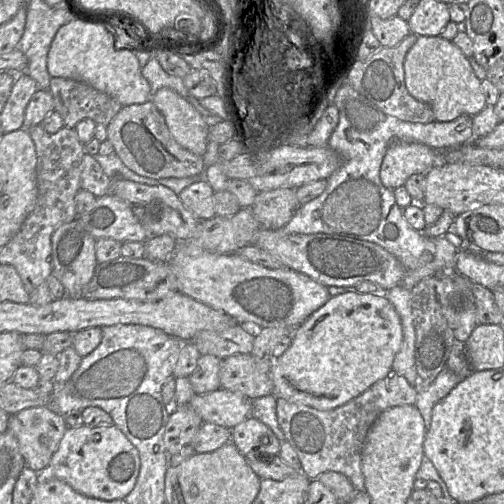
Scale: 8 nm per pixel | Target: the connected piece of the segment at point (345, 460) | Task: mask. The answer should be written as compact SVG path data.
M393 372L378 380L362 394L342 406L322 411L310 406L277 399L276 414L286 441L295 449L301 469L310 480L329 471L344 474L358 492L366 492L362 474L362 447L375 419L385 410L415 405L417 391L405 377Z

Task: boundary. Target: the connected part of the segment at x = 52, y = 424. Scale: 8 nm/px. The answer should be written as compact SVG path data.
M46 406L26 408L9 417L8 429L15 435L26 466L34 471L45 470L57 450L68 426L64 416Z

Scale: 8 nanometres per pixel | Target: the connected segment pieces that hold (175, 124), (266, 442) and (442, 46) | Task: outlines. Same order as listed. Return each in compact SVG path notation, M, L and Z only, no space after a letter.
M162 88L152 101L165 118L175 141L188 151L204 156L210 127L201 114L185 99L169 88Z
M249 417L231 429L231 443L246 457L250 452L265 460L279 454L281 442L260 420Z
M418 36L405 57L404 73L407 91L431 107L435 121L449 122L461 115L475 116L487 105L481 80L475 75L469 59L452 41L441 36Z

